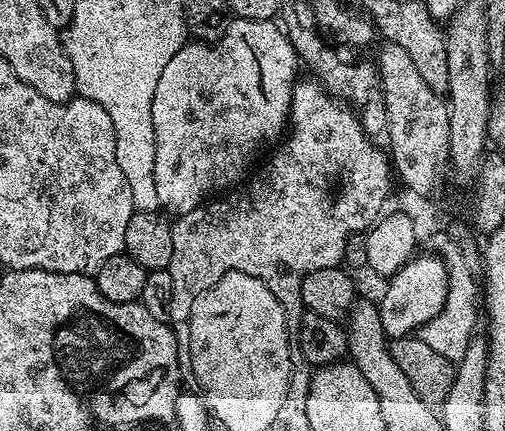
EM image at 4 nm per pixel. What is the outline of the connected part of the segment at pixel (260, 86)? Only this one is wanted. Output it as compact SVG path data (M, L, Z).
M236 18L228 26L227 32L212 45L207 41L188 41L177 53L173 53L173 58L169 65L161 73L157 80L157 93L153 93L153 133L155 134L155 184L157 185L157 201L164 212L178 217L189 213L193 209L203 206L212 197L234 188L244 182L247 170L251 167L251 162L266 149L280 142L285 128L289 123L291 113L291 98L295 92L295 85L301 60L296 55L293 45L287 40L287 33L278 22L266 19L241 19Z

